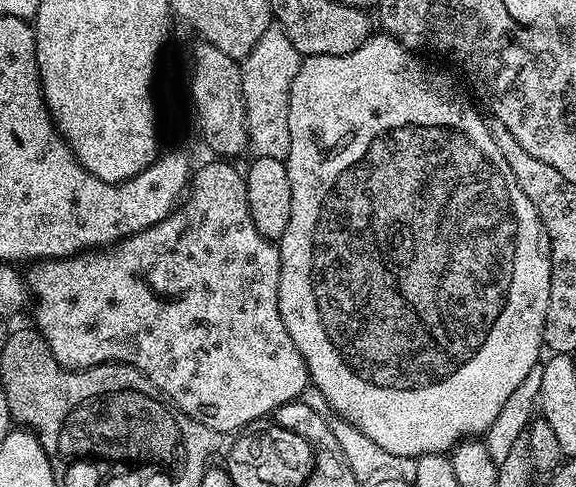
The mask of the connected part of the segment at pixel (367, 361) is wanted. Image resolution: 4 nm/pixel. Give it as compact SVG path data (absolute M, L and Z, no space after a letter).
M373 34L363 46L359 46L359 50L351 50L351 54L306 56L302 59L299 74L295 74L295 82L291 82L291 98L287 110L287 126L291 130L291 150L285 165L291 178L291 218L287 218L287 230L283 230L279 241L281 250L279 314L283 318L283 326L287 326L287 334L291 334L291 342L295 342L295 350L299 350L307 366L312 387L321 391L323 398L336 415L351 422L363 434L367 434L367 438L371 438L375 446L383 446L383 450L391 454L414 458L436 452L448 453L461 443L463 437L480 437L491 426L491 422L495 422L495 418L499 416L499 410L503 408L503 402L507 402L507 398L511 398L513 391L518 388L519 382L527 378L531 366L535 366L542 359L543 326L547 318L547 298L551 294L549 239L535 206L531 206L531 198L527 198L527 194L519 190L519 182L515 182L515 174L511 174L511 166L507 166L503 154L499 154L499 146L493 135L489 133L488 123L484 119L481 121L480 114L473 109L472 102L474 101L468 95L465 97L453 85L453 80L447 73L440 72L439 69L432 68L429 64L424 64L417 56L420 55L398 44L394 36Z

